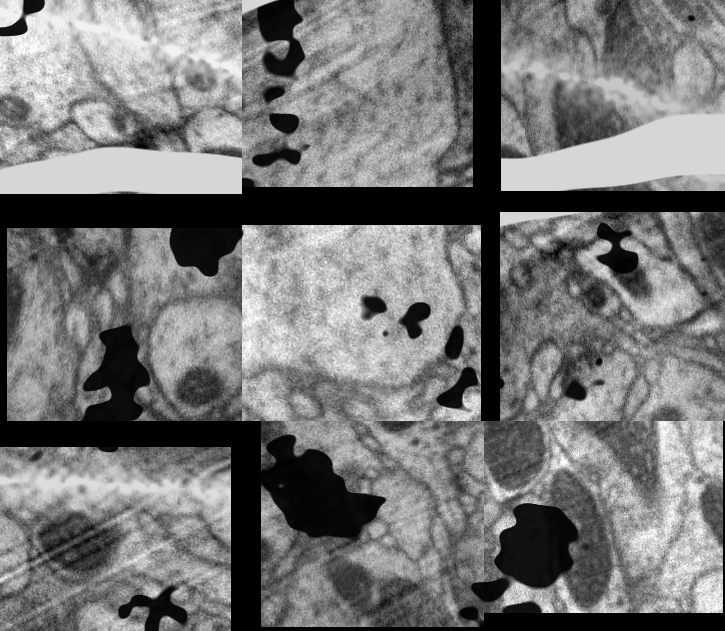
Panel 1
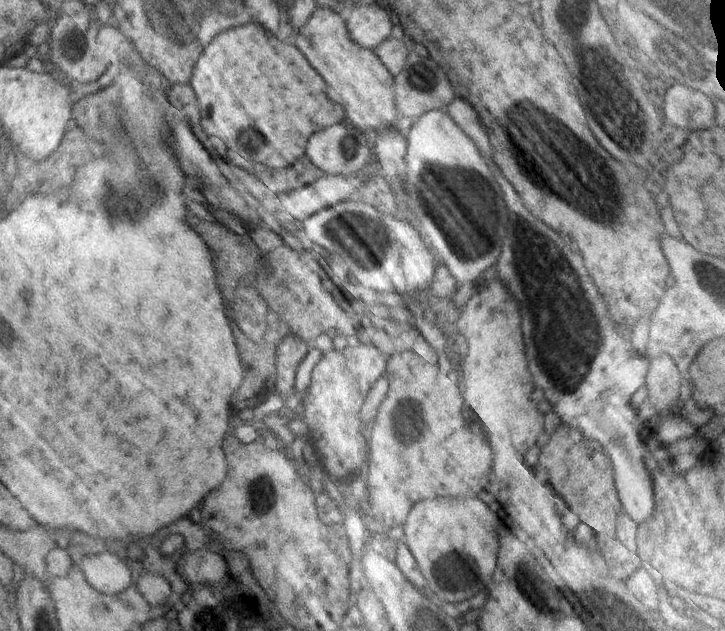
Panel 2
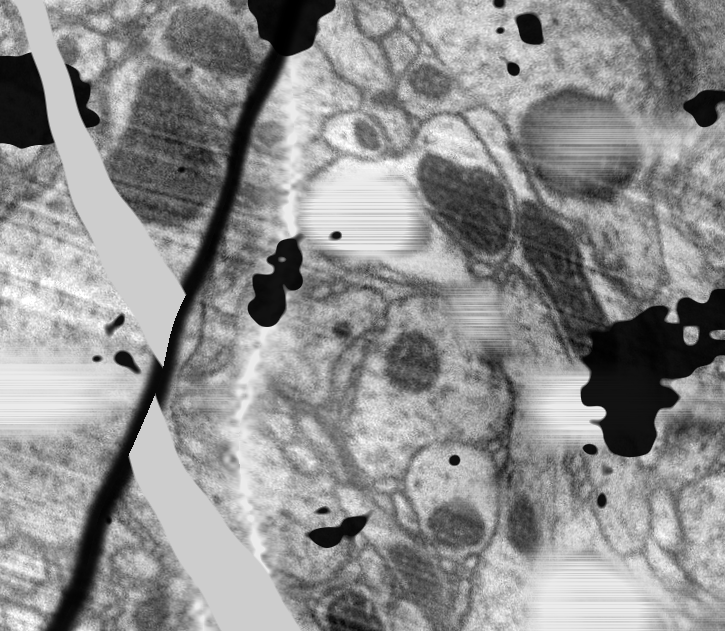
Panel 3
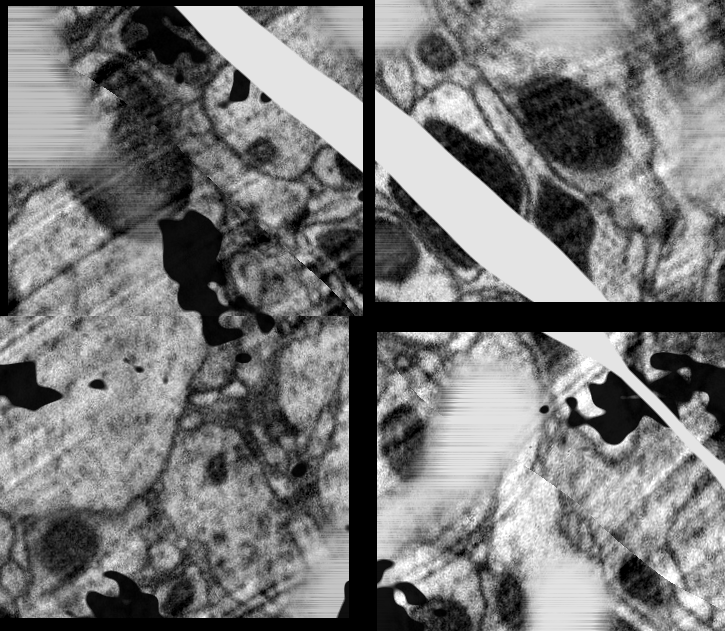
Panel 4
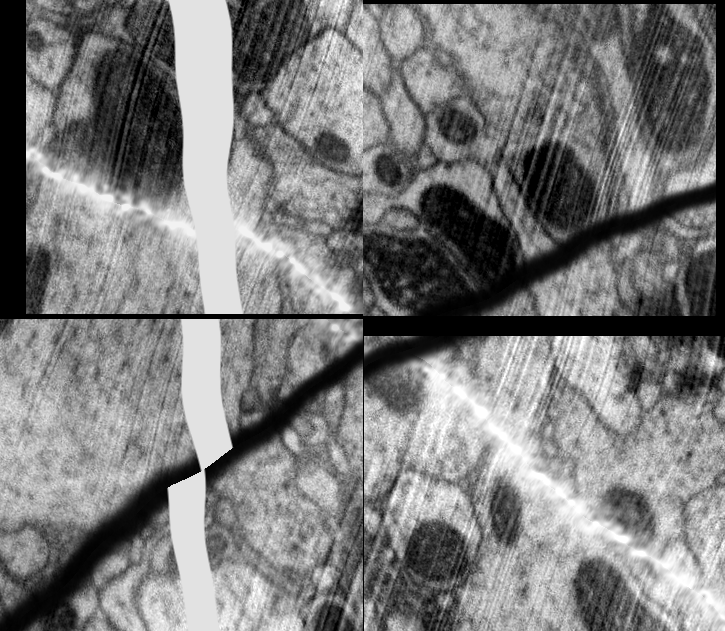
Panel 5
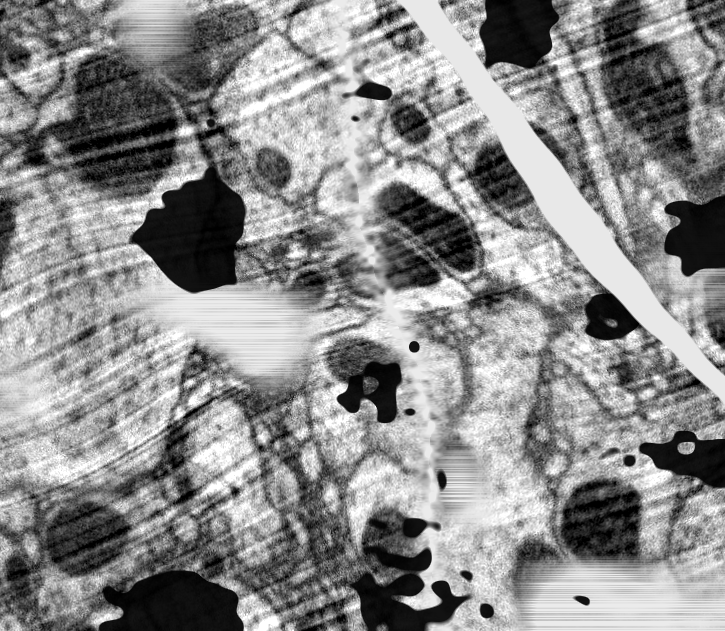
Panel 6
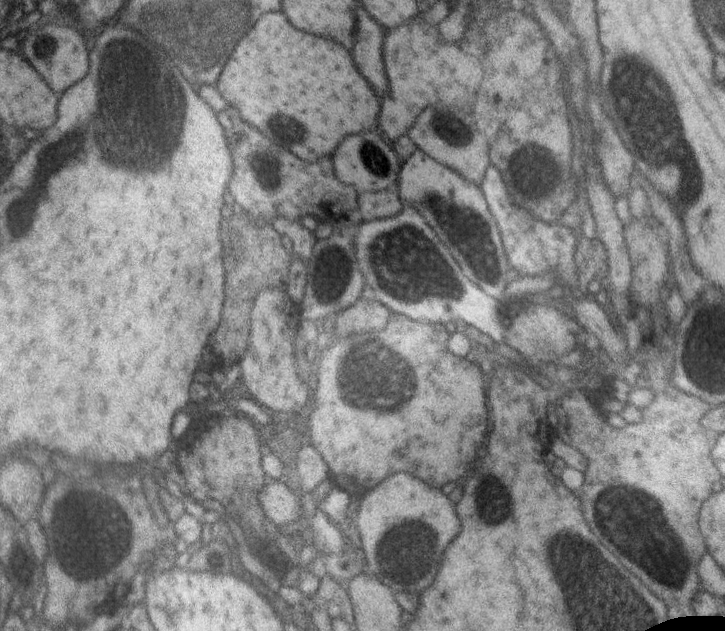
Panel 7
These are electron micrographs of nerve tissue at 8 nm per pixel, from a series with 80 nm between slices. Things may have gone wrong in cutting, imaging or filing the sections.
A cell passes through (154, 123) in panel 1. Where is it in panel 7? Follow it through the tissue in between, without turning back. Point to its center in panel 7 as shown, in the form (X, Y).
(325, 7)

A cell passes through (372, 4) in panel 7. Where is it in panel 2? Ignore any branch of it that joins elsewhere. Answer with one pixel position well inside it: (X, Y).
(368, 24)

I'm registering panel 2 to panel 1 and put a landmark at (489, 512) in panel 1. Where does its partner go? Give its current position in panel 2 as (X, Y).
(454, 299)

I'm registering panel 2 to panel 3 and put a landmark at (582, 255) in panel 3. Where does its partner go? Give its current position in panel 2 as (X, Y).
(571, 258)

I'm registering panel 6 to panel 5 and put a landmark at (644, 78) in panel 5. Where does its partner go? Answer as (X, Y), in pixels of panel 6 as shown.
(619, 59)

